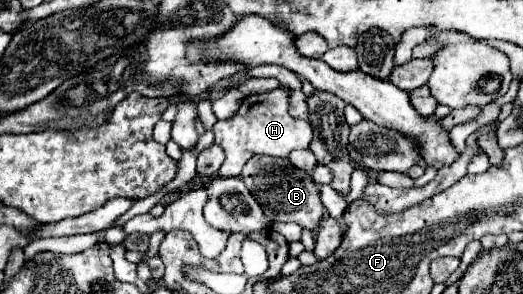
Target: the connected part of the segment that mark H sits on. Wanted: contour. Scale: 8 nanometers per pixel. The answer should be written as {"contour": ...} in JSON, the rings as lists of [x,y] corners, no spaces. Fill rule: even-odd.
{"contour":[[[280,88],[264,94],[248,96],[242,102],[242,108],[228,120],[218,120],[214,124],[216,144],[224,148],[226,160],[218,170],[218,176],[240,176],[244,164],[254,154],[270,154],[270,156],[288,156],[296,148],[308,148],[312,140],[312,128],[306,120],[292,118],[288,114],[288,94]]]}

